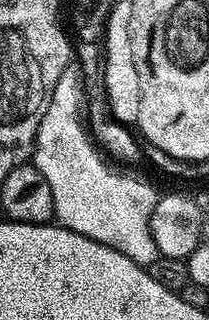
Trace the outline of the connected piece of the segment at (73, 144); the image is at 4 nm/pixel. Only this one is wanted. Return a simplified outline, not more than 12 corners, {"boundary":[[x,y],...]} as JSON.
{"boundary":[[84,77],[52,90],[32,163],[54,220],[132,262],[160,259],[160,192],[110,176],[82,125]]}

